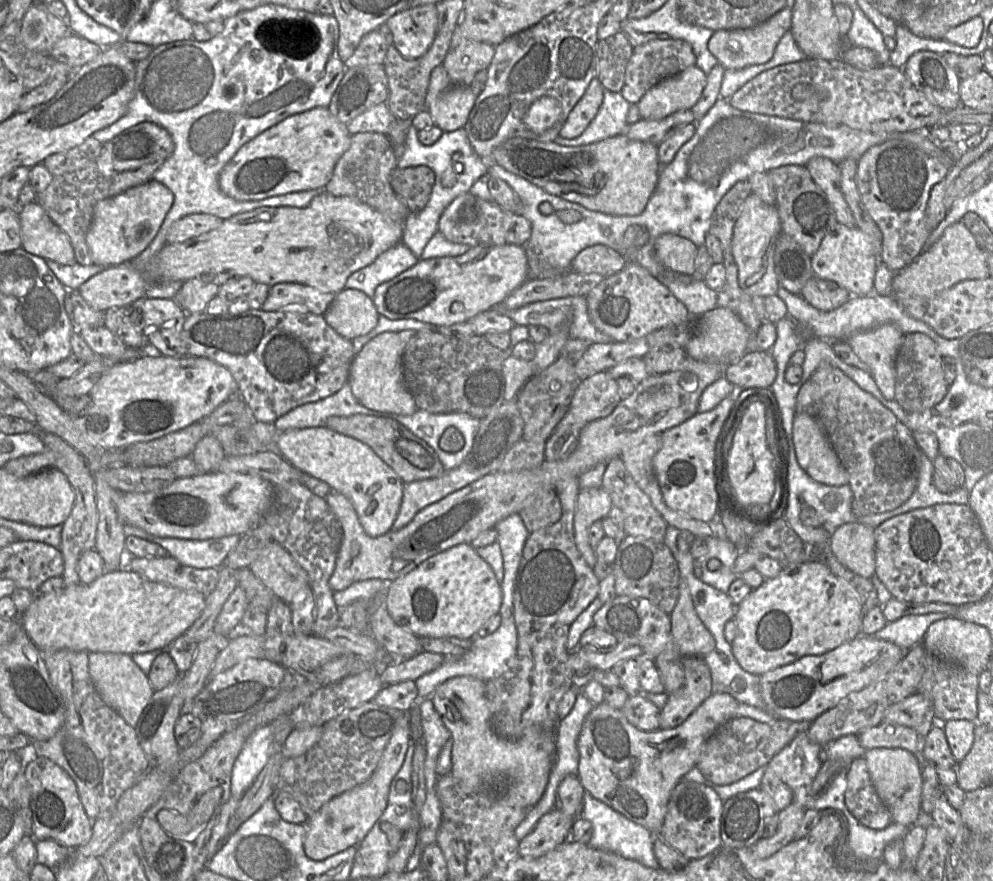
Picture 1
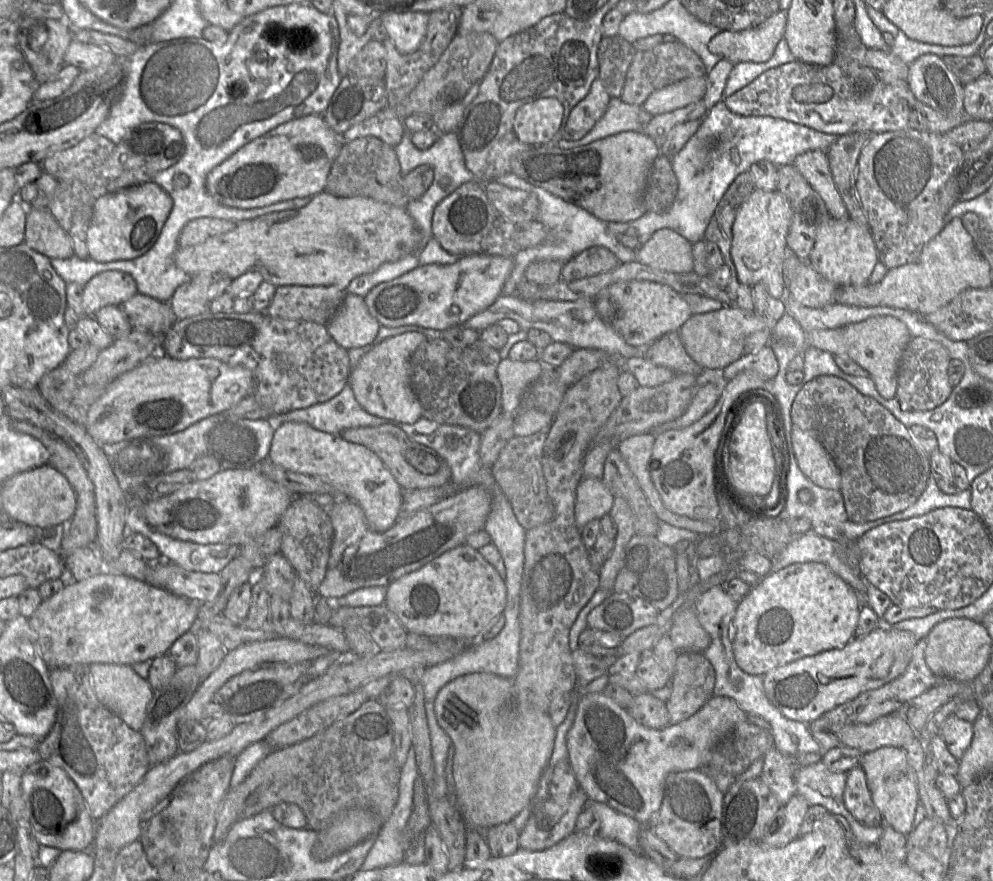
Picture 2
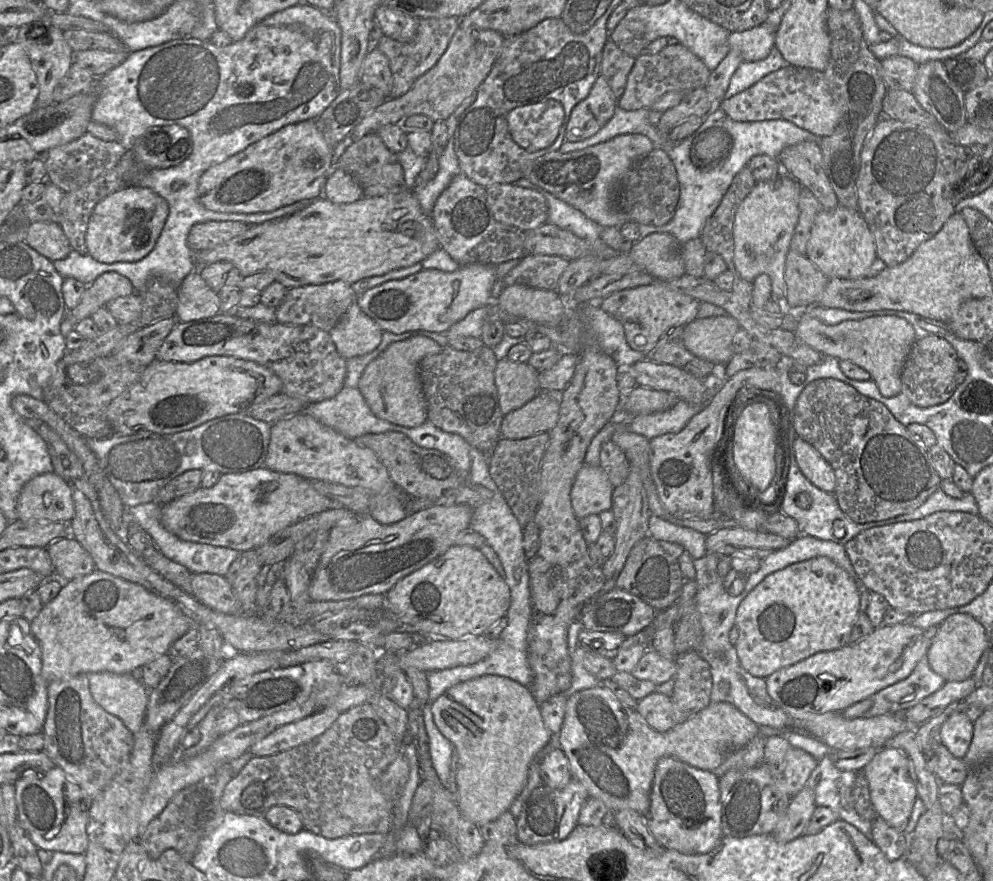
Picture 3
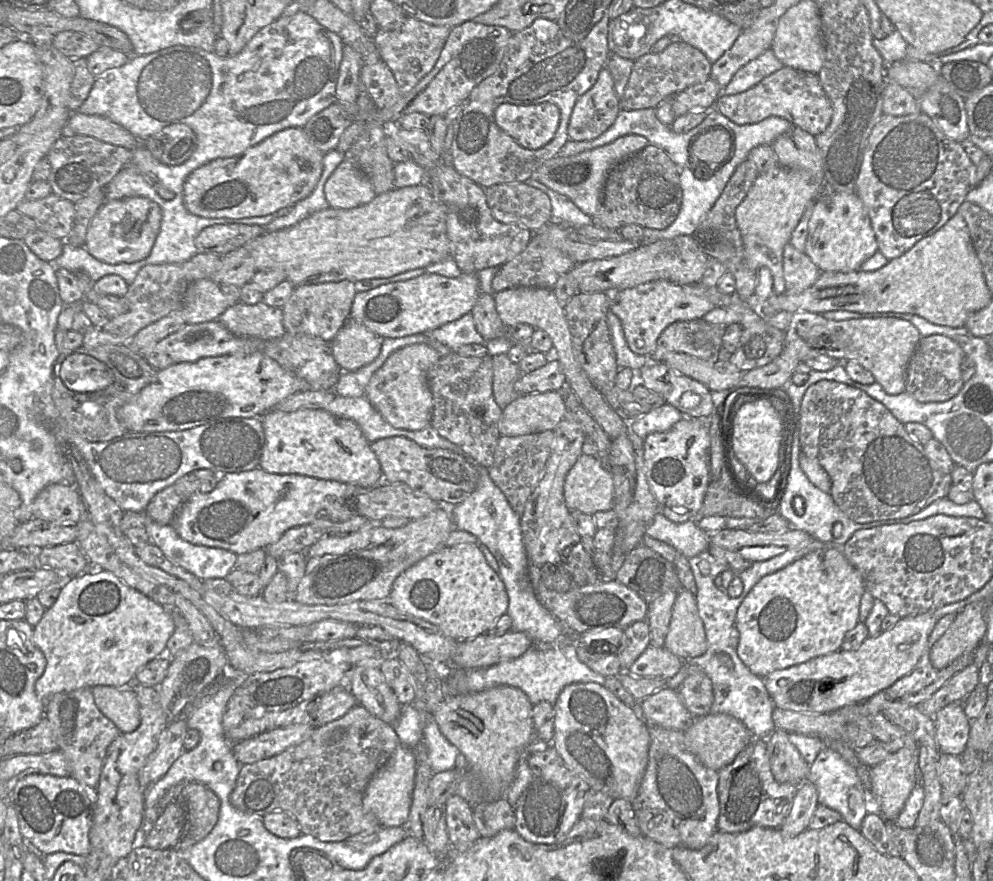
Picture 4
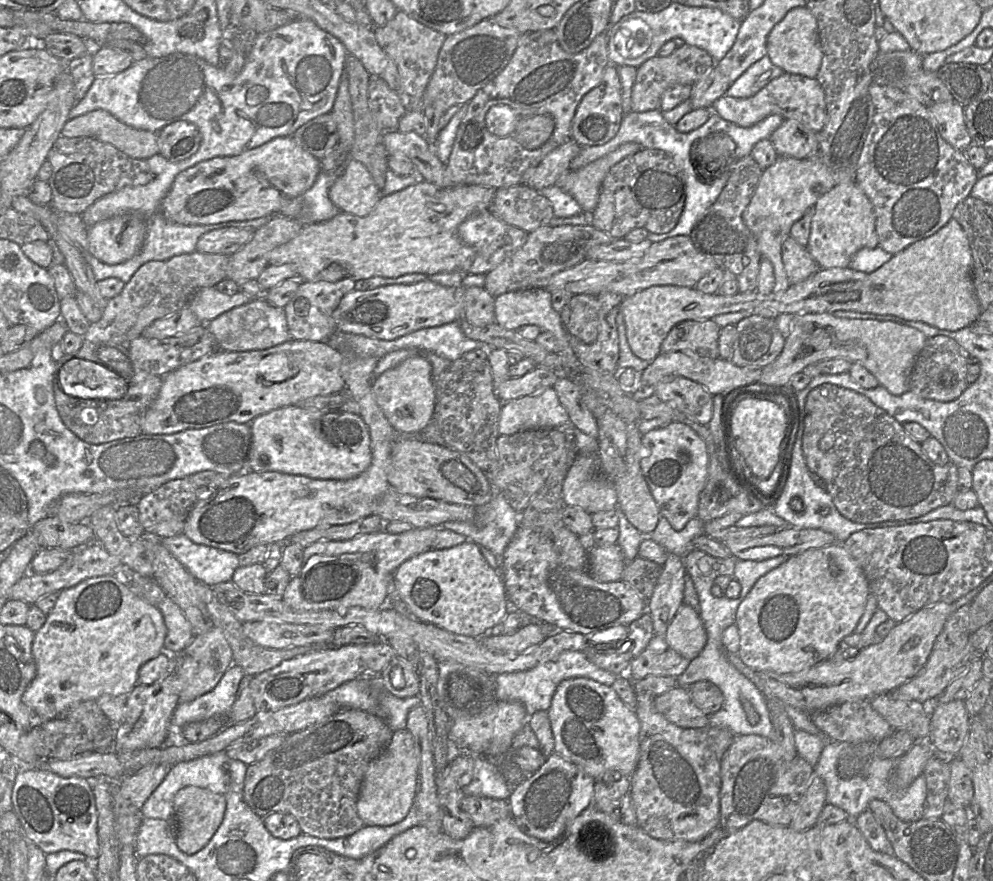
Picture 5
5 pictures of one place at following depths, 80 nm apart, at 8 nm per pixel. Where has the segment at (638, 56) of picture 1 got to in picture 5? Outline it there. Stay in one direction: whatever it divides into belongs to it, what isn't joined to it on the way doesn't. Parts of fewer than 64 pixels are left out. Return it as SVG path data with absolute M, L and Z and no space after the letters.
M689 44L677 47L669 56L655 56L646 60L636 71L632 87L631 109L633 112L645 112L659 109L663 93L675 85L693 85L704 76L716 62L703 49Z

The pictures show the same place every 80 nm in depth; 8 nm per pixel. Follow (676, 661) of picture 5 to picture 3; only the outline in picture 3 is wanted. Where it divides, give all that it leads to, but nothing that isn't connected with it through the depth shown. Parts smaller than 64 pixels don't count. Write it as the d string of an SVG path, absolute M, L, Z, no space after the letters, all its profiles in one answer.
M649 648L632 670L632 675L640 680L648 680L660 685L676 674L675 659L667 659Z

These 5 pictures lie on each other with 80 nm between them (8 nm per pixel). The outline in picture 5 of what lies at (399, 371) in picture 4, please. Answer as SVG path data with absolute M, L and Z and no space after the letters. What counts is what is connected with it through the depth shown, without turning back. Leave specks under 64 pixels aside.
M412 356L375 377L372 390L378 406L398 433L420 433L434 417L435 386L432 367L421 356Z

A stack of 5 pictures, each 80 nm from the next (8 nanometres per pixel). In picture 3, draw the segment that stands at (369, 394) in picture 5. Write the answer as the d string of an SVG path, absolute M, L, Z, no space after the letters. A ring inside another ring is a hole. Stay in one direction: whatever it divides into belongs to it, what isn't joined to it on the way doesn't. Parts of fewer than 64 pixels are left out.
M354 301L328 333L338 353L348 360L376 349L382 340L382 332L380 326ZM266 467L243 473L222 474L210 488L199 487L194 492L162 505L161 523L178 538L202 544L227 547L239 552L255 550L280 530L308 516L336 508L337 503L319 493L311 481L291 473L278 473Z

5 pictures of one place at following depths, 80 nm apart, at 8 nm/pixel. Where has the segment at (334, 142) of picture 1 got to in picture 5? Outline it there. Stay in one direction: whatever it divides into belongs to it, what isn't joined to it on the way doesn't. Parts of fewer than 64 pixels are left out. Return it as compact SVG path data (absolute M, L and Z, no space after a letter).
M292 136L276 137L240 155L217 156L180 172L162 200L161 206L164 216L169 221L182 225L254 220L279 213L286 203L309 190L320 172L320 160L298 145Z

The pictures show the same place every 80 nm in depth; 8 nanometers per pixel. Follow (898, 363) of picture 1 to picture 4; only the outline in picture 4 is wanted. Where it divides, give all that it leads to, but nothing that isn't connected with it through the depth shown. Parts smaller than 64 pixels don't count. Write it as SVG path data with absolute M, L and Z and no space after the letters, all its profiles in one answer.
M932 334L922 337L907 367L906 391L919 402L944 402L954 397L962 388L961 362L965 353L953 339Z

